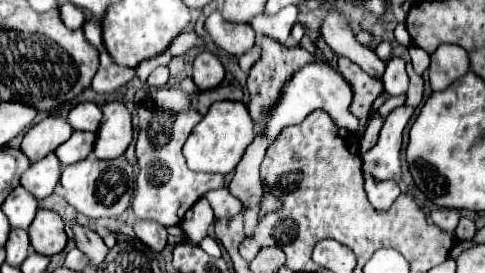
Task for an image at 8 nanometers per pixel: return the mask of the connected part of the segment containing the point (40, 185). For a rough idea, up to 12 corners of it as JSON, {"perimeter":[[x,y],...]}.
{"perimeter":[[55,154],[33,162],[21,186],[37,200],[51,196],[61,178]]}

